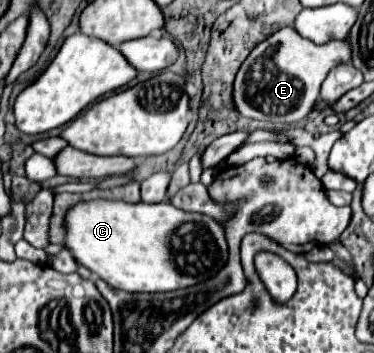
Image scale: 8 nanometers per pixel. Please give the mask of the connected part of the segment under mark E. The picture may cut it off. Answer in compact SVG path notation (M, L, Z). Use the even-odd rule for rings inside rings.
M281 28L267 40L263 40L241 64L233 100L237 110L255 120L275 122L275 124L295 124L313 112L319 100L319 86L327 78L329 70L337 64L351 60L349 40L331 40L327 44L315 44L303 38L295 28Z

